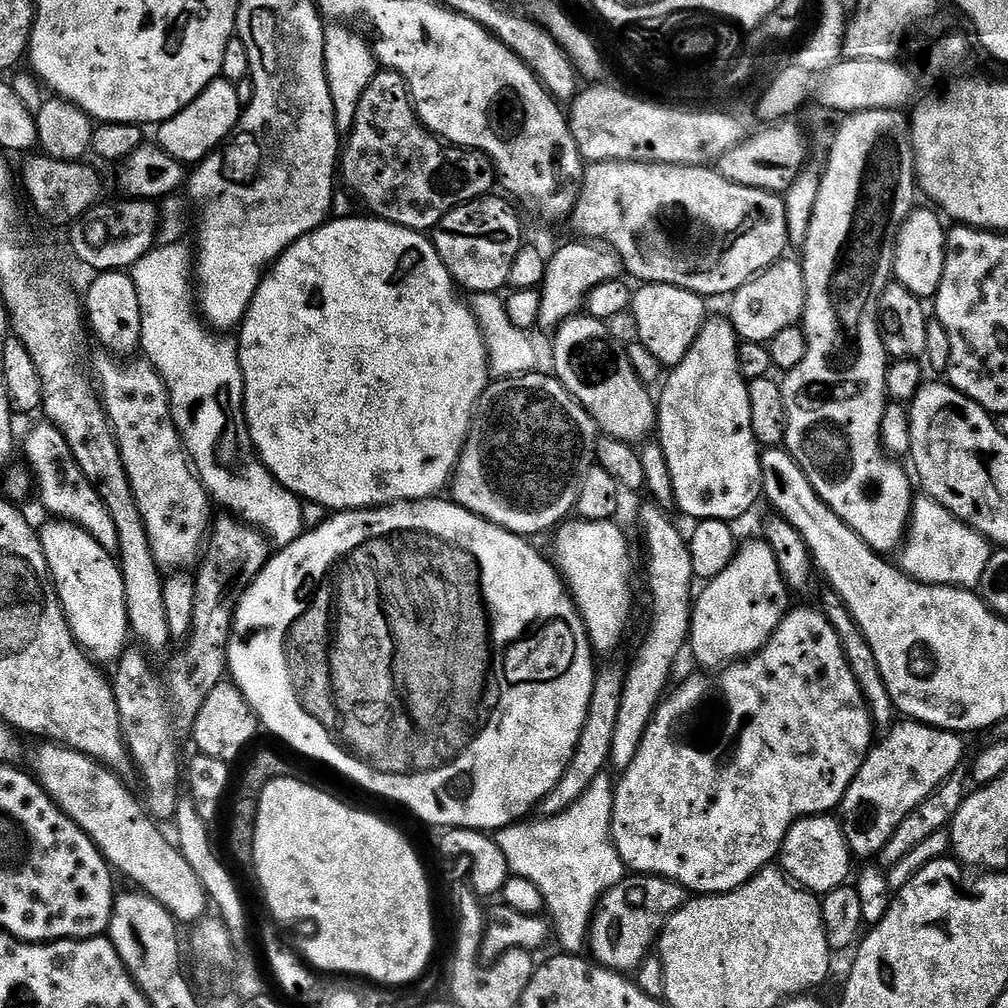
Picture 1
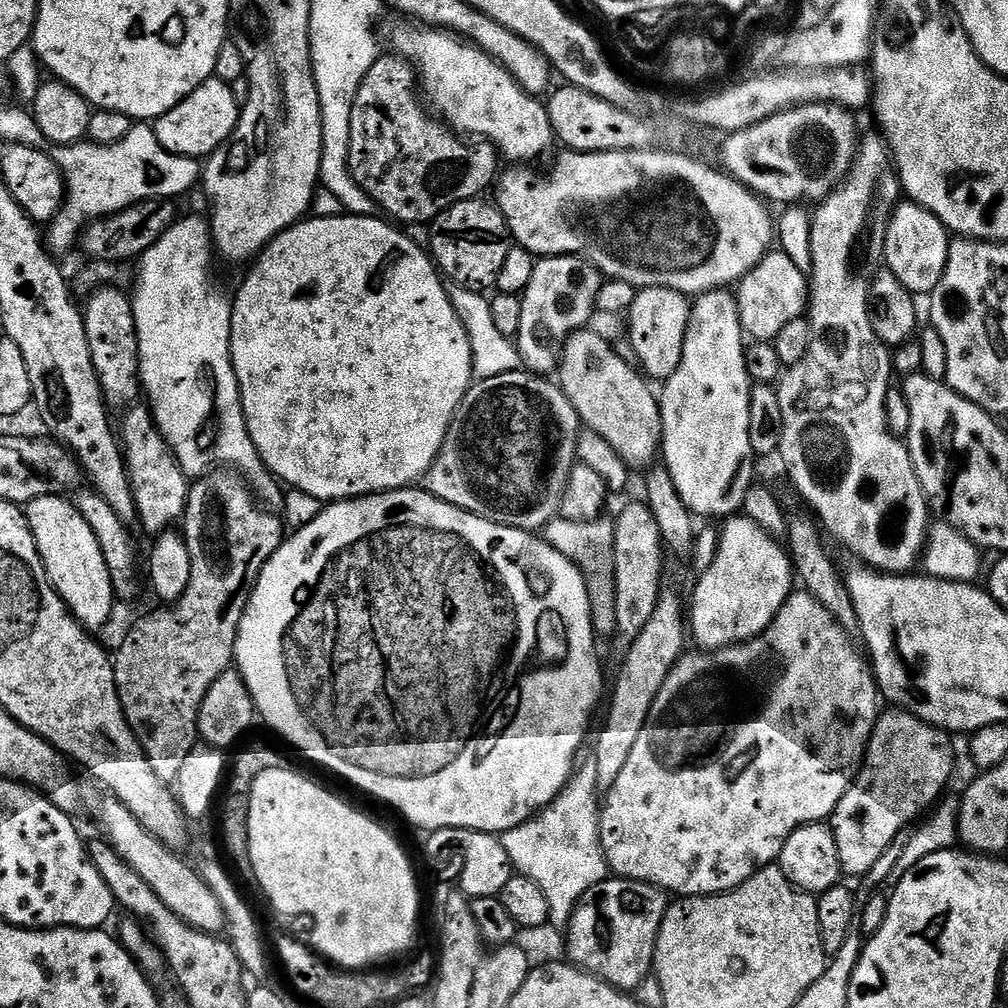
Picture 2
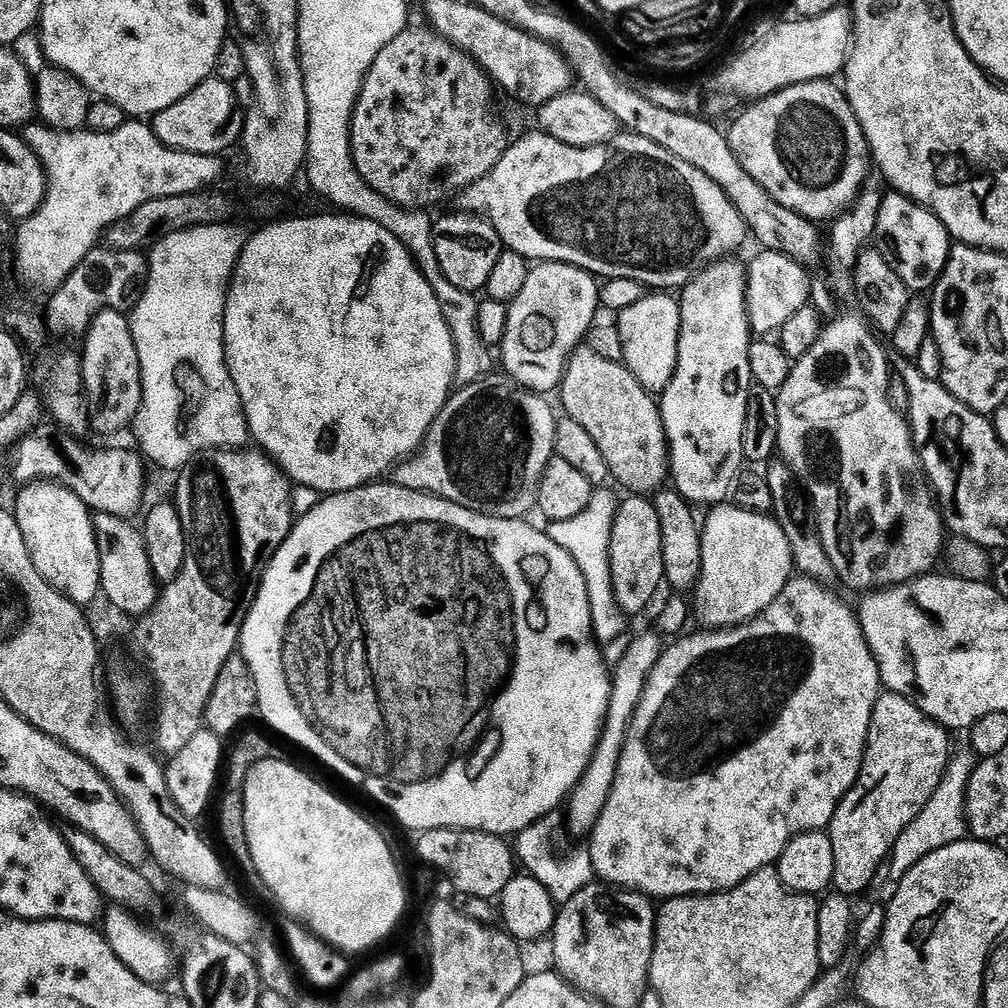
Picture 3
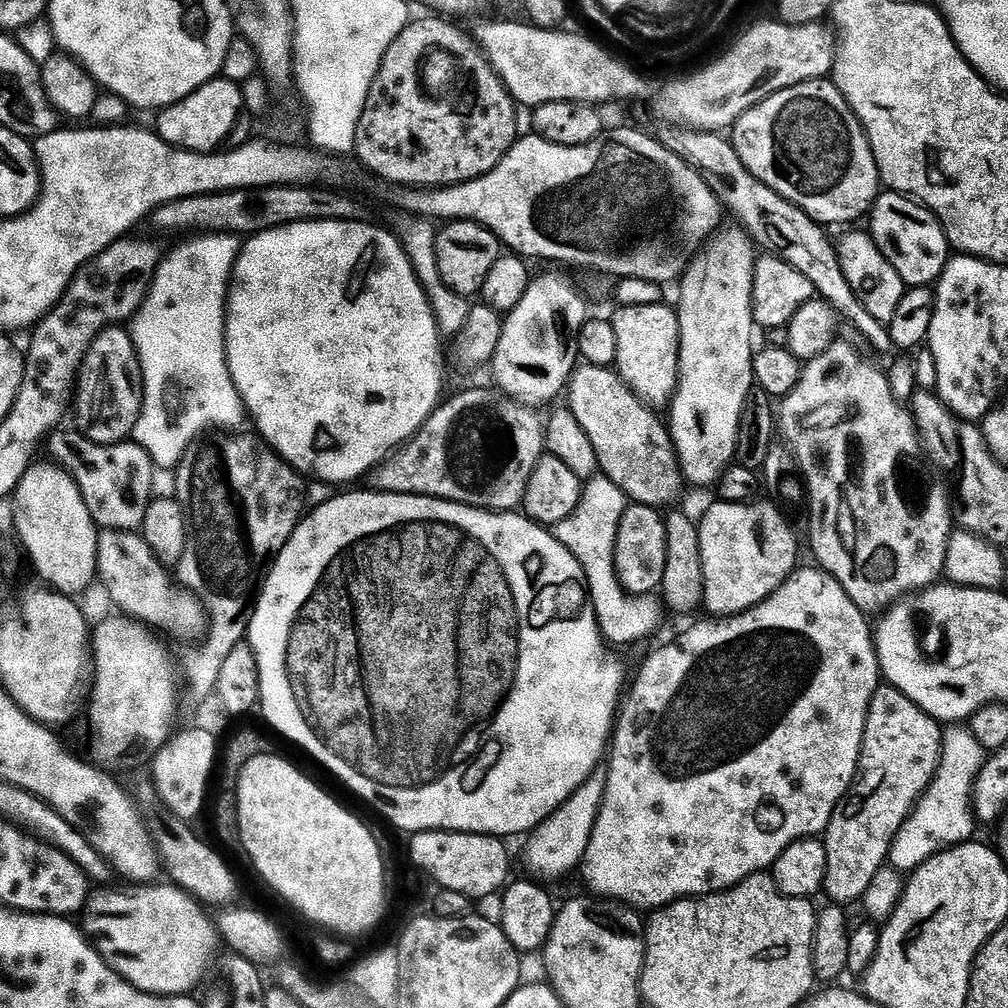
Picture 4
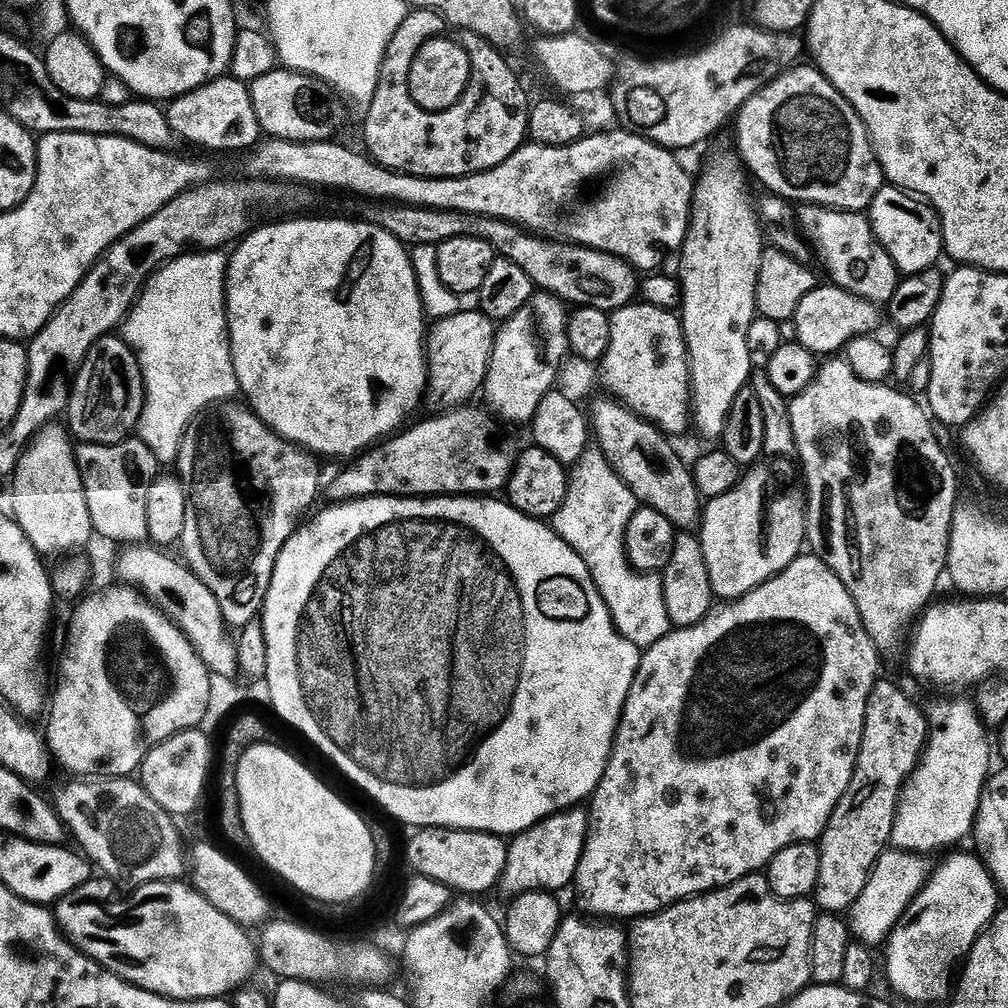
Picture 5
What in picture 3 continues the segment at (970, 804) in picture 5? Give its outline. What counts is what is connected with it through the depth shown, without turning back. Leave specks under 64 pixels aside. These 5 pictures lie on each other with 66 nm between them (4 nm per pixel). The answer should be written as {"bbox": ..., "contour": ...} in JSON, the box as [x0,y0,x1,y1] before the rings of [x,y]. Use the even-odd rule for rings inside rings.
{"bbox":[890,755,974,877],"contour":[[[953,755],[949,759],[948,769],[944,772],[938,790],[934,790],[930,802],[926,802],[918,818],[914,818],[914,822],[910,822],[910,826],[906,826],[906,830],[902,830],[902,834],[897,838],[890,853],[890,868],[892,864],[893,877],[904,876],[914,865],[922,862],[922,858],[934,854],[934,850],[942,850],[954,842],[965,839],[968,830],[968,821],[964,814],[966,794],[974,767],[973,757],[968,756]]]}

